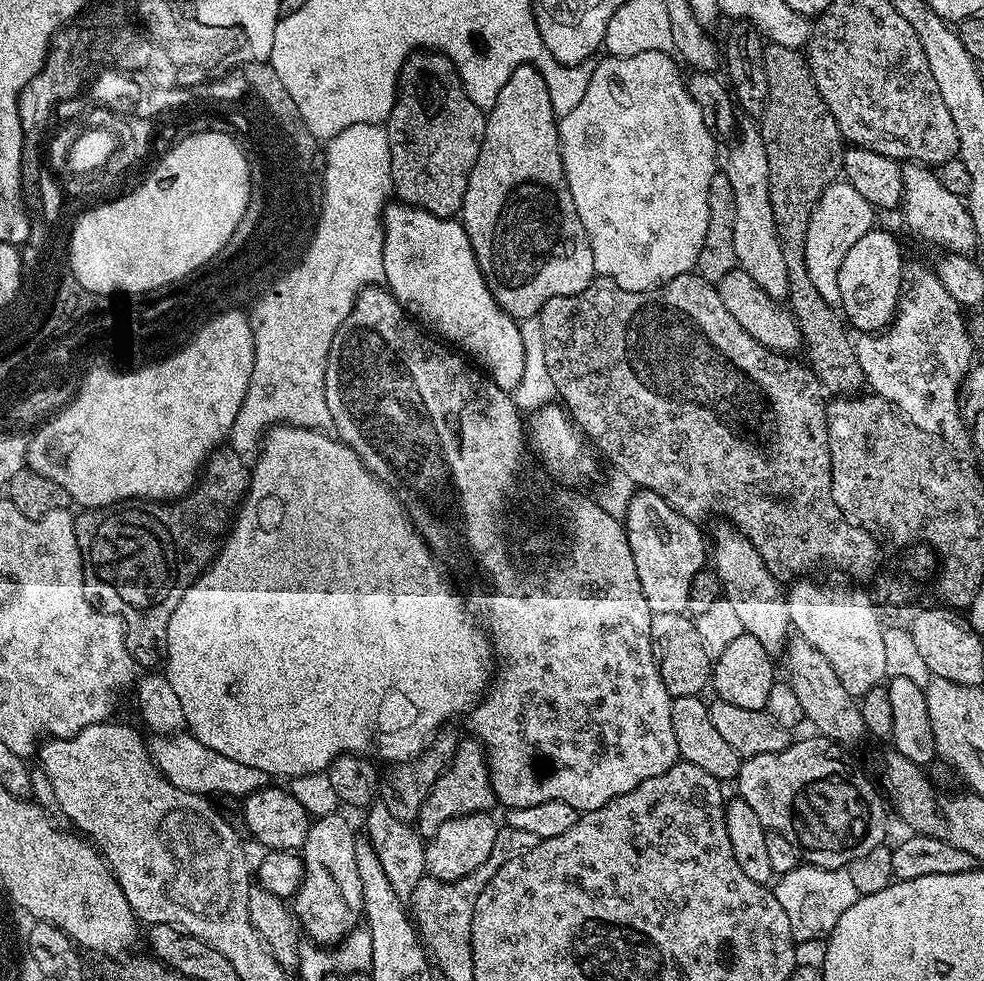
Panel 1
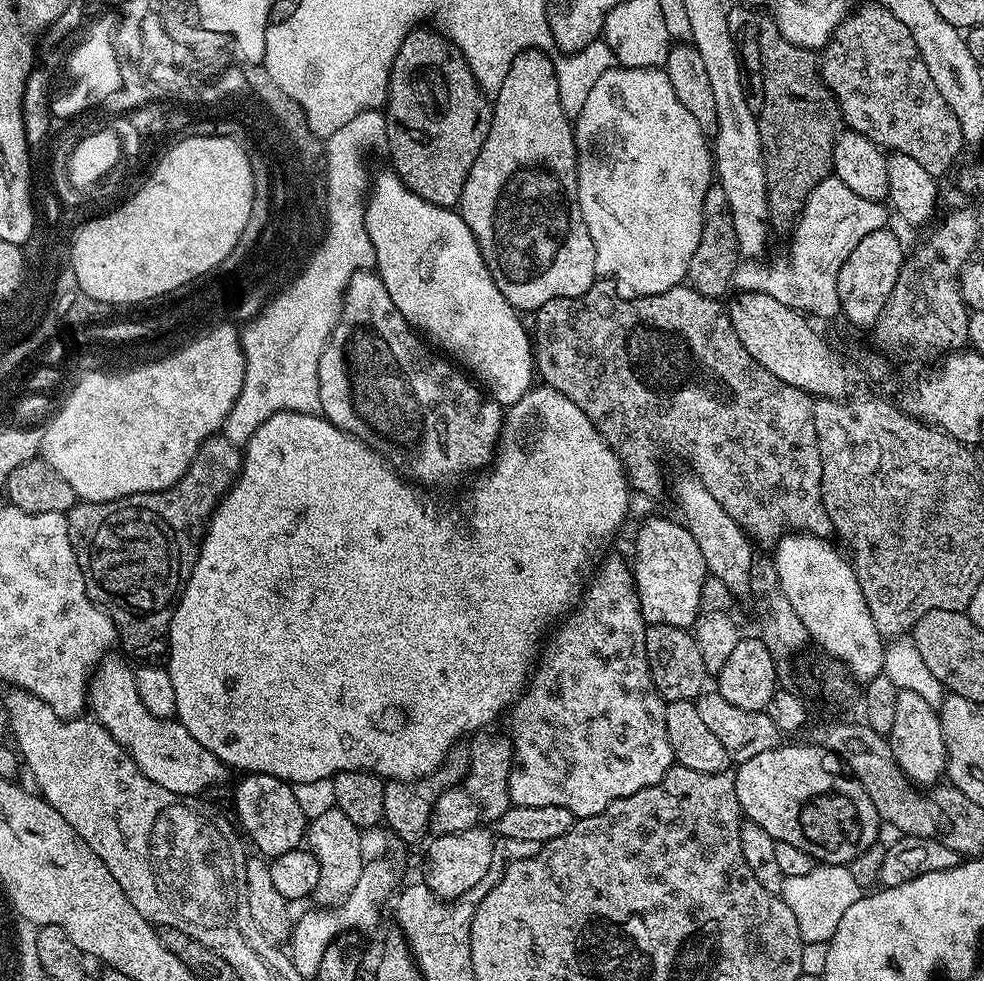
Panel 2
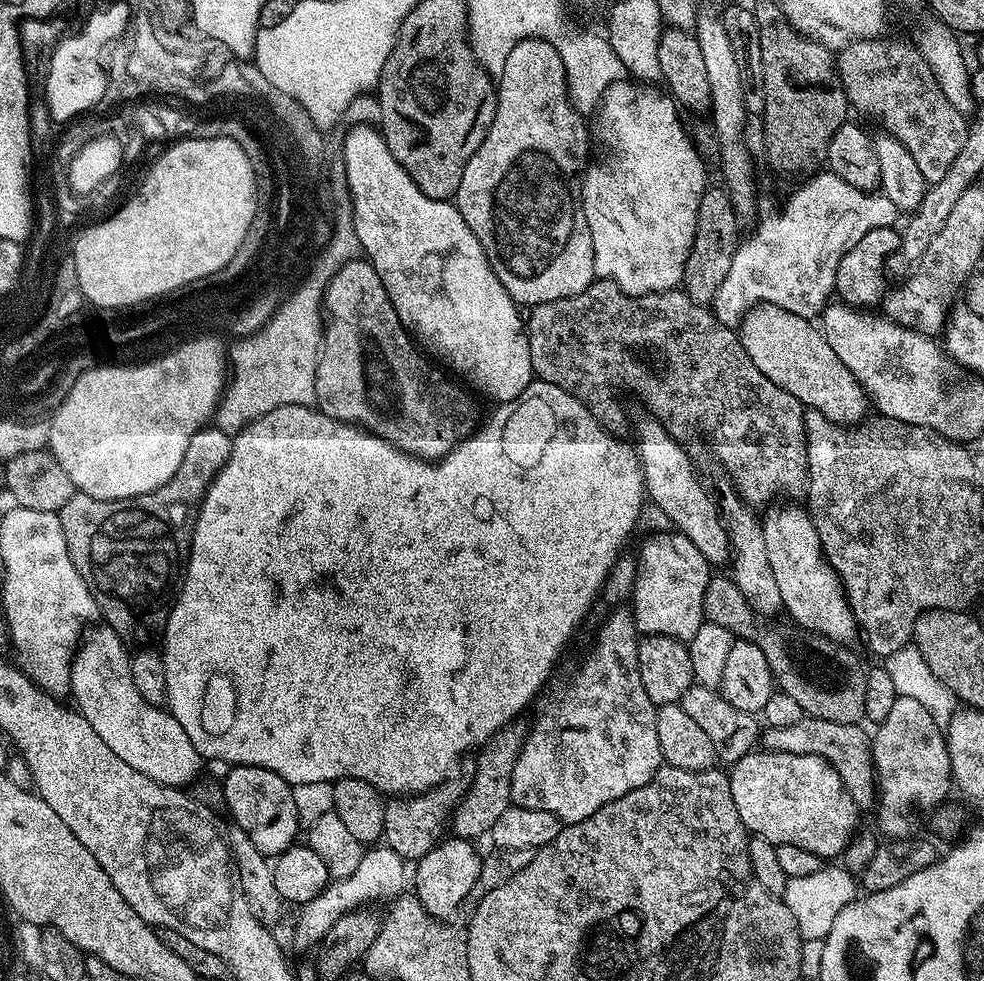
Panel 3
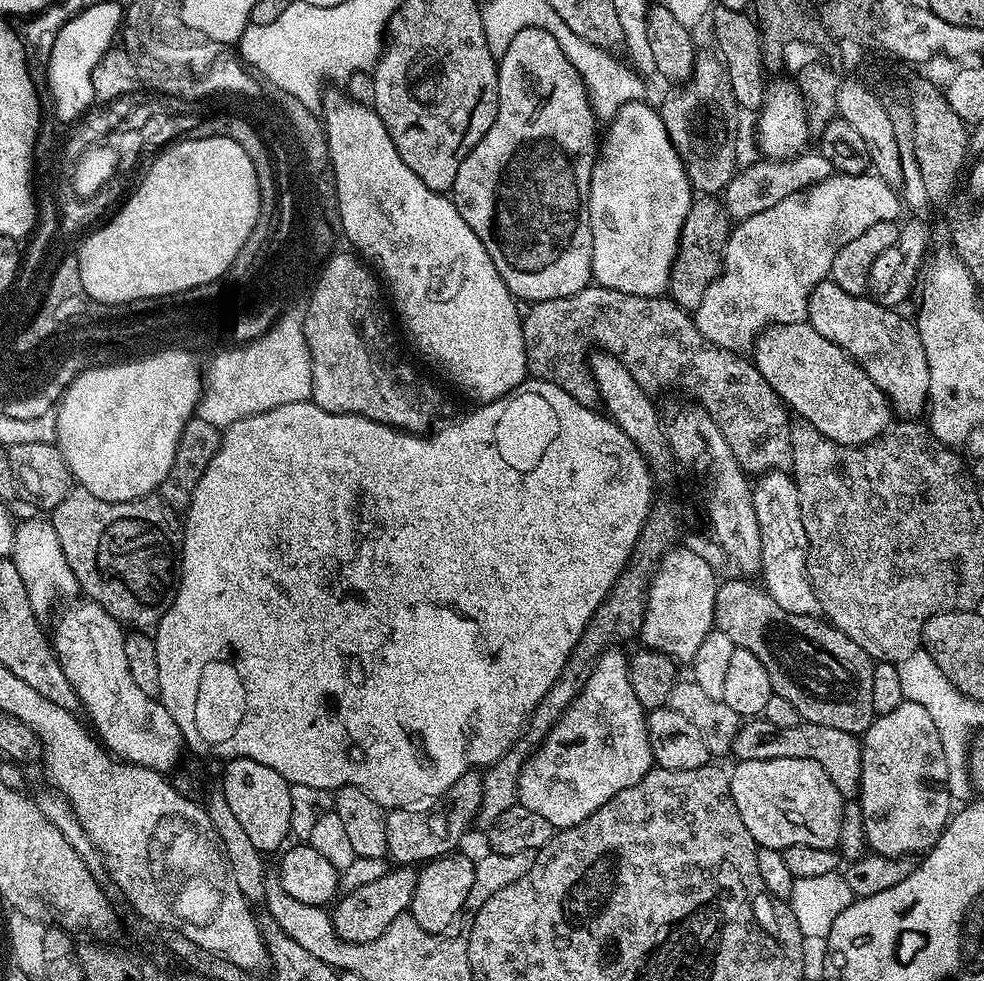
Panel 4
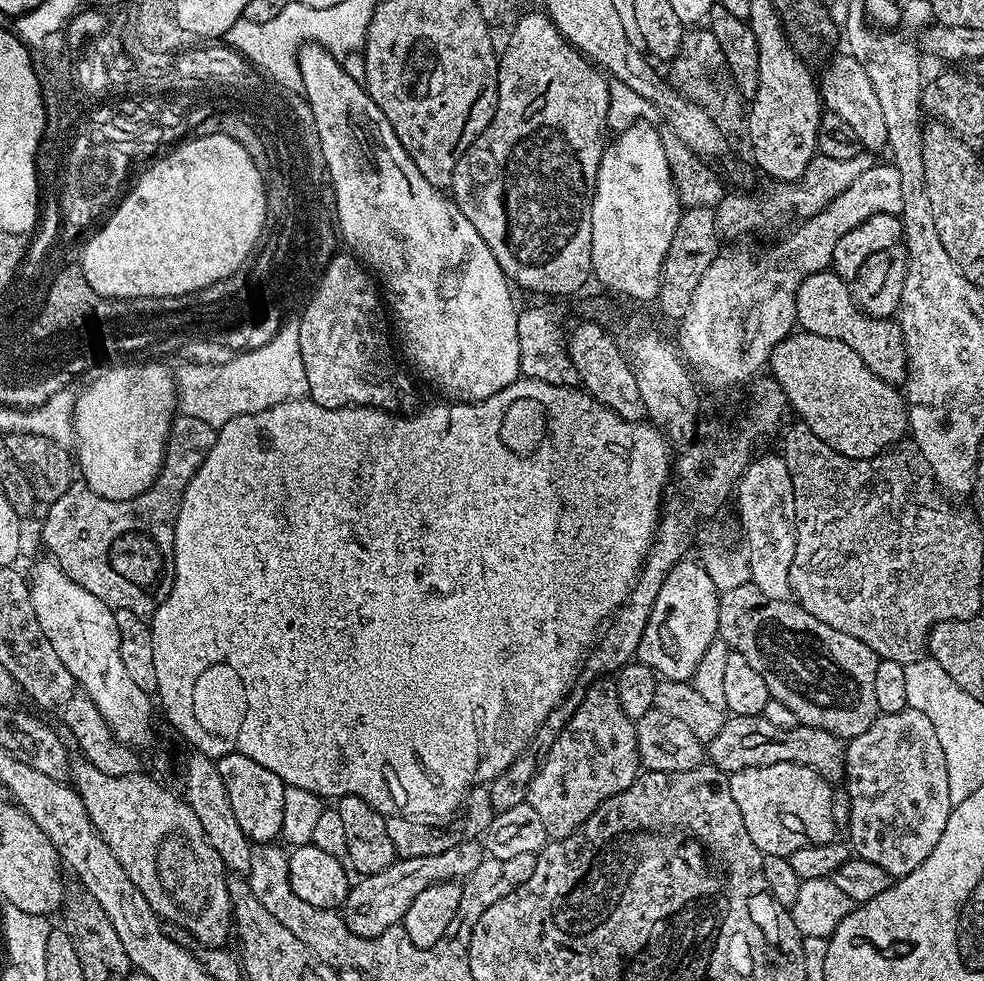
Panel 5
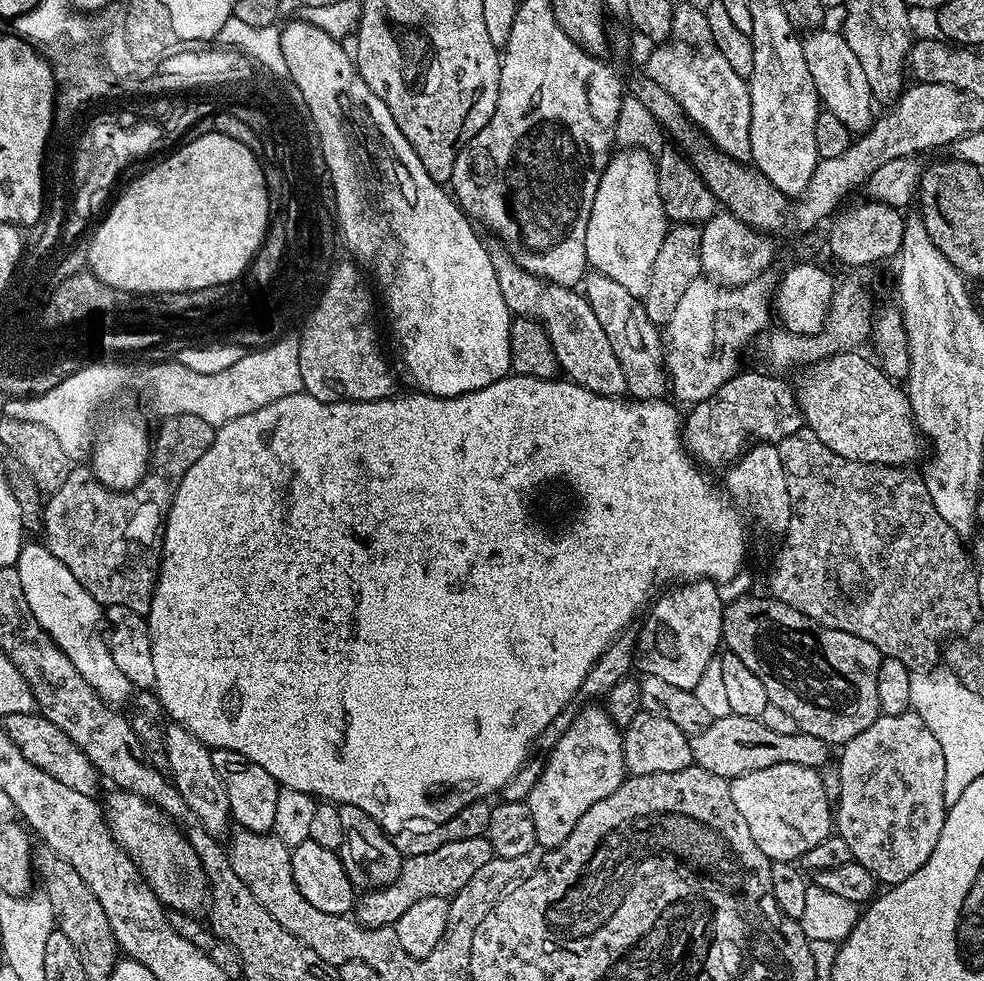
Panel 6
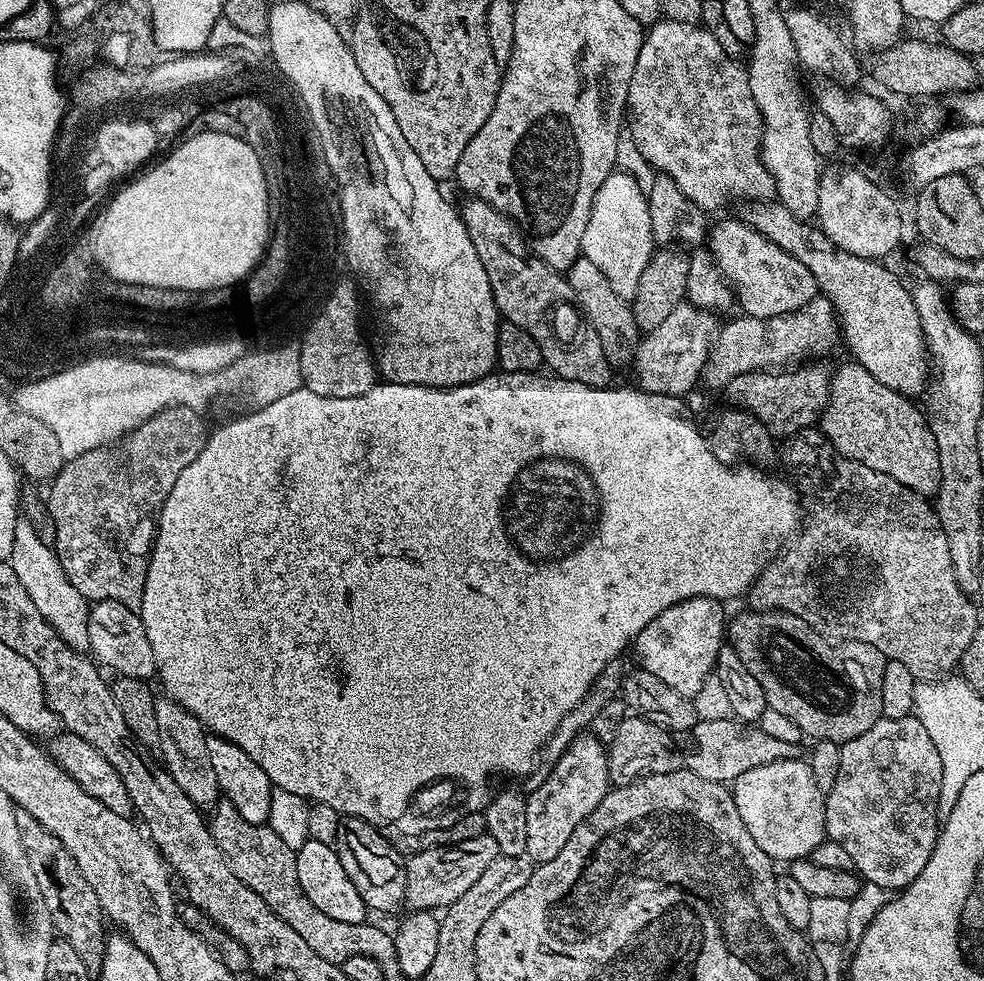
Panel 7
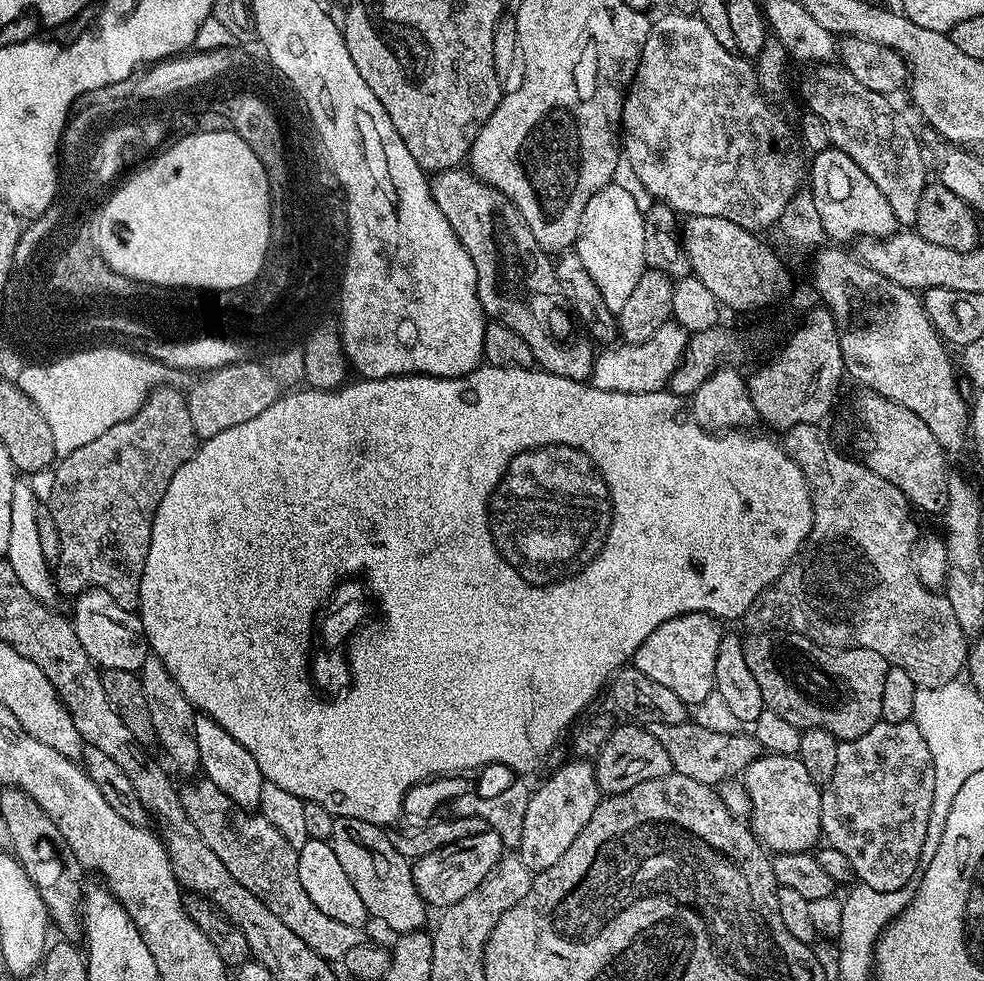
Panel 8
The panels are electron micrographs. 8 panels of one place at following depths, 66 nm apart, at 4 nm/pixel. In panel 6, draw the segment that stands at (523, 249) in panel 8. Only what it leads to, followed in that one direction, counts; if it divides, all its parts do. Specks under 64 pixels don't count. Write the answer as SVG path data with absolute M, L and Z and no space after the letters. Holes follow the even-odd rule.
M489 247L487 251L506 306L512 311L513 317L527 316L529 320L539 320L543 324L559 371L573 384L594 394L623 397L628 392L626 374L622 374L622 365L610 347L606 330L602 330L602 322L598 322L594 310L590 310L590 302L579 291L552 284L549 280L522 270L507 248L495 247Z

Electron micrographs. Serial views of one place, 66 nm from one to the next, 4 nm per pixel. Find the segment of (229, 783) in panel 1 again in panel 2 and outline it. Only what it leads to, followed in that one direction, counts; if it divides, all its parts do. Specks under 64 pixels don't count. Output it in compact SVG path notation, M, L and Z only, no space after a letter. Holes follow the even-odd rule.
M109 655L97 667L88 685L87 707L96 711L96 723L132 755L143 776L150 778L150 782L158 782L170 794L199 797L207 788L222 783L230 775L225 764L210 754L202 742L197 742L179 720L150 714L142 698L138 698L135 671L128 669L129 661L123 655L116 655Z

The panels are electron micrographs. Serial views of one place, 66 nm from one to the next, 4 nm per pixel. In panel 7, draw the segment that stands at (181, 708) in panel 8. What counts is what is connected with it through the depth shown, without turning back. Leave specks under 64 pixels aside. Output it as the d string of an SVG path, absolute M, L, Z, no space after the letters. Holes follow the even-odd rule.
M171 698L157 699L155 719L158 722L158 756L170 778L178 782L179 788L186 793L186 798L198 806L212 806L221 799L222 793L218 786L218 778L214 778L214 766L210 766L210 753L206 750L208 736L204 723Z

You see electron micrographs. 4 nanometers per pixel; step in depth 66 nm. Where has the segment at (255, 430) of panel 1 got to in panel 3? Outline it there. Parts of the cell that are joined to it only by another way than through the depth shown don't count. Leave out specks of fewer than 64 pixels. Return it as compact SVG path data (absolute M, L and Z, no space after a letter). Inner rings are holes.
M342 218L339 225L339 233L335 243L332 244L331 251L328 251L326 258L322 261L321 269L311 280L304 292L297 292L289 295L287 299L279 305L277 312L257 330L253 336L245 335L237 339L236 344L230 348L230 375L226 380L224 394L220 398L220 403L216 409L214 417L215 427L229 434L241 432L245 426L252 424L262 414L270 414L278 406L290 406L291 404L306 404L309 406L316 403L316 364L320 361L320 345L322 339L317 335L317 308L316 302L319 300L319 291L324 277L332 272L335 264L339 264L347 256L352 256L353 249L356 249L358 238L349 231L349 219Z

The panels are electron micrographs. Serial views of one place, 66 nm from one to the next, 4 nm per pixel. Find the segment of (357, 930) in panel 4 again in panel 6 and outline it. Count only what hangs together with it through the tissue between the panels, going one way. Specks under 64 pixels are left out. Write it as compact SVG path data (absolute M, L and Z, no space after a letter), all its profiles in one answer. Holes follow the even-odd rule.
M467 836L458 840L441 841L436 848L422 850L418 855L407 856L401 861L399 876L393 883L380 889L365 891L354 906L354 918L364 928L384 928L395 925L402 916L418 901L428 897L449 899L466 886L475 871L480 870L493 858L492 847L487 837Z

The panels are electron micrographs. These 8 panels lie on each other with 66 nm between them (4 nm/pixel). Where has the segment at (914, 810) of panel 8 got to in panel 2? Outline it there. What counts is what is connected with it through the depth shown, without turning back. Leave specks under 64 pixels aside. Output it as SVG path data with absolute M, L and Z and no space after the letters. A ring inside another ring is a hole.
M900 689L894 726L888 732L886 739L892 747L892 753L898 762L898 766L907 774L913 784L917 786L932 786L945 775L948 767L948 755L946 754L946 744L942 738L940 714L930 702L926 702L926 698L922 698L922 694L914 694L914 690Z

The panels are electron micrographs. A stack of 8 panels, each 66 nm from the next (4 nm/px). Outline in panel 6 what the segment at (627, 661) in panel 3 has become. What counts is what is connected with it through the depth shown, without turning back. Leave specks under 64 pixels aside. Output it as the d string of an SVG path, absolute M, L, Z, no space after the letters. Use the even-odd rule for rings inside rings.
M600 706L581 707L574 722L570 722L570 730L558 738L558 746L554 746L545 760L542 774L528 795L526 803L530 818L534 818L536 843L541 849L551 850L566 842L570 830L578 826L578 818L582 818L594 802L602 802L602 798L614 794L626 779L621 729L616 727L603 707L596 707Z

